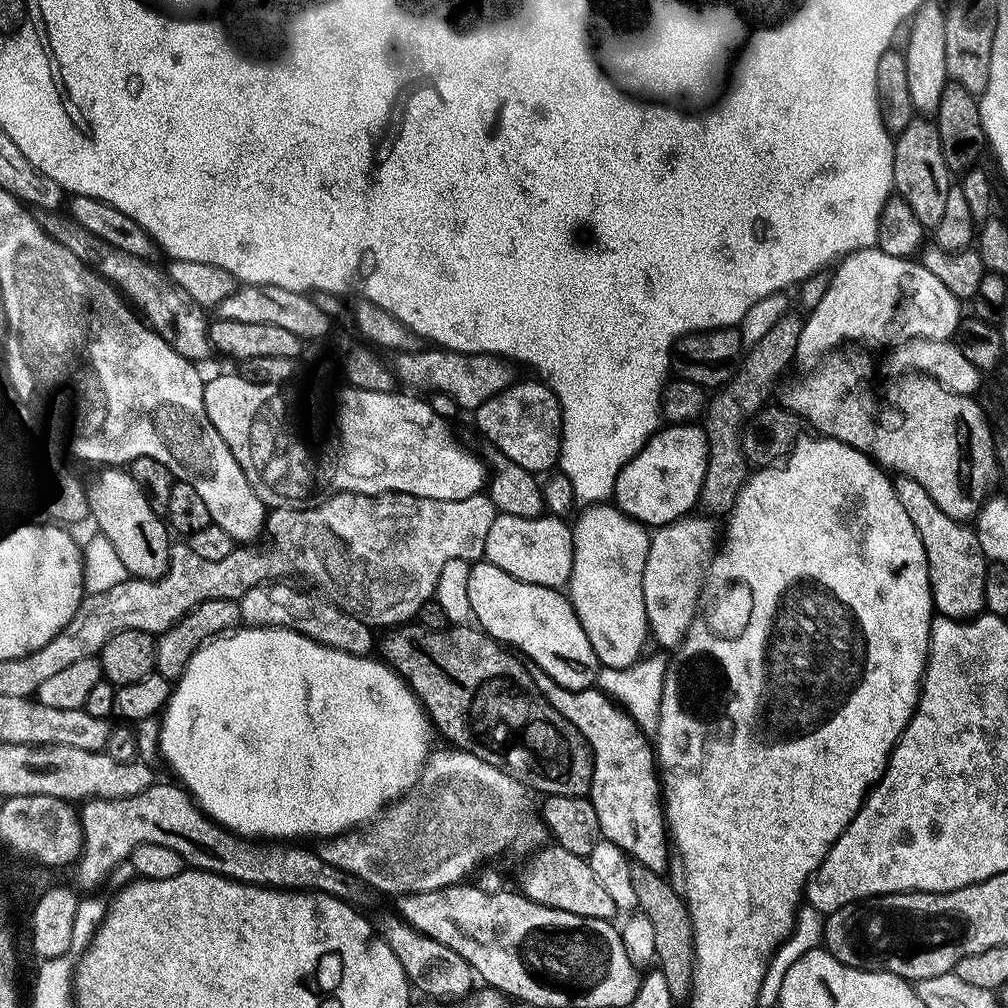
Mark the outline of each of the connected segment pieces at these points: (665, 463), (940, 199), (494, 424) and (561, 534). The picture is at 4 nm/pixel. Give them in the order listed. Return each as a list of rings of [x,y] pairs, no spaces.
[[[699,423],[668,424],[661,427],[646,442],[642,451],[618,474],[616,485],[612,487],[615,507],[621,512],[645,526],[663,526],[672,524],[689,515],[697,507],[702,490],[702,482],[708,465],[708,436]]]
[[[913,118],[894,140],[895,195],[904,200],[910,210],[914,210],[918,222],[922,222],[925,229],[932,230],[938,222],[942,222],[942,214],[946,214],[947,192],[953,184],[935,123],[931,119]]]
[[[531,379],[525,384],[514,383],[494,394],[494,398],[482,402],[482,406],[475,409],[474,416],[481,434],[500,451],[503,459],[522,466],[527,472],[548,474],[557,467],[560,459],[564,411],[547,384]]]
[[[497,513],[484,543],[485,561],[527,584],[563,589],[573,572],[572,528],[563,517],[545,514],[537,519]]]

